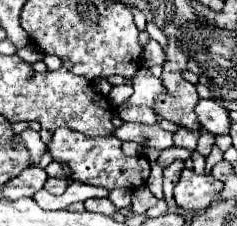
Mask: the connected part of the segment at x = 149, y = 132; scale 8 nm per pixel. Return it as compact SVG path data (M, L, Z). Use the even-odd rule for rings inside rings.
M121 124L113 132L119 140L135 140L143 148L163 150L173 146L173 134L159 128L159 124L145 126L145 124Z

